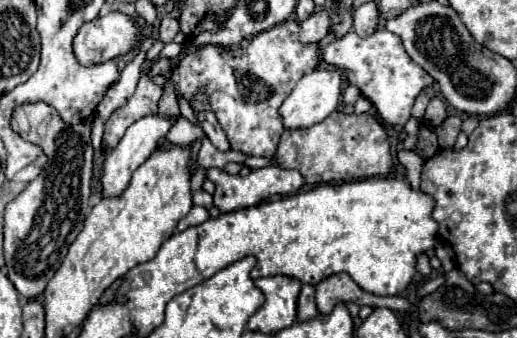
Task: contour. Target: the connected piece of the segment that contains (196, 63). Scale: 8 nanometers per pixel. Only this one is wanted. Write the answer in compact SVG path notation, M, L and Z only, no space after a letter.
M286 20L284 24L256 34L246 48L220 48L208 44L186 54L178 66L172 68L170 76L178 98L192 102L198 92L204 92L222 130L228 134L232 148L242 150L246 156L272 158L284 132L278 106L288 98L296 82L316 68L318 60L318 46L302 44L298 32L300 24L296 20Z

